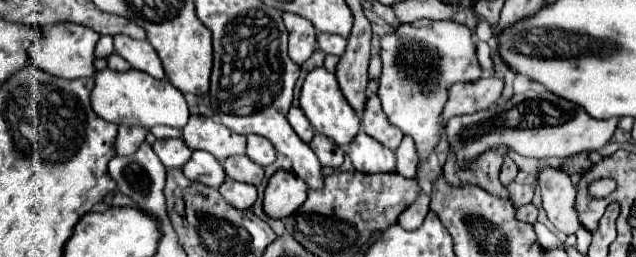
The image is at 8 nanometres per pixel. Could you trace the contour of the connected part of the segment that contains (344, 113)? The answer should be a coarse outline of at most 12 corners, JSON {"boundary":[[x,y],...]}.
{"boundary":[[314,68],[300,108],[316,132],[338,146],[358,134],[360,118],[336,76]]}

